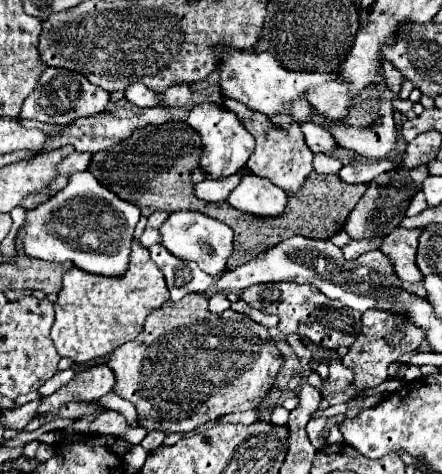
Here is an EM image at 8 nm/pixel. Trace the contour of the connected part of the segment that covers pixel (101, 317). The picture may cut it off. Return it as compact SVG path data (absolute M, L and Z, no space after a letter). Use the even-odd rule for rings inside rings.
M134 242L130 268L124 278L92 276L76 266L64 274L62 290L54 302L56 320L52 326L52 342L60 356L72 358L78 364L106 356L116 346L134 340L142 332L146 316L152 310L162 308L168 300L170 294L164 276L150 260L148 250L140 242Z

